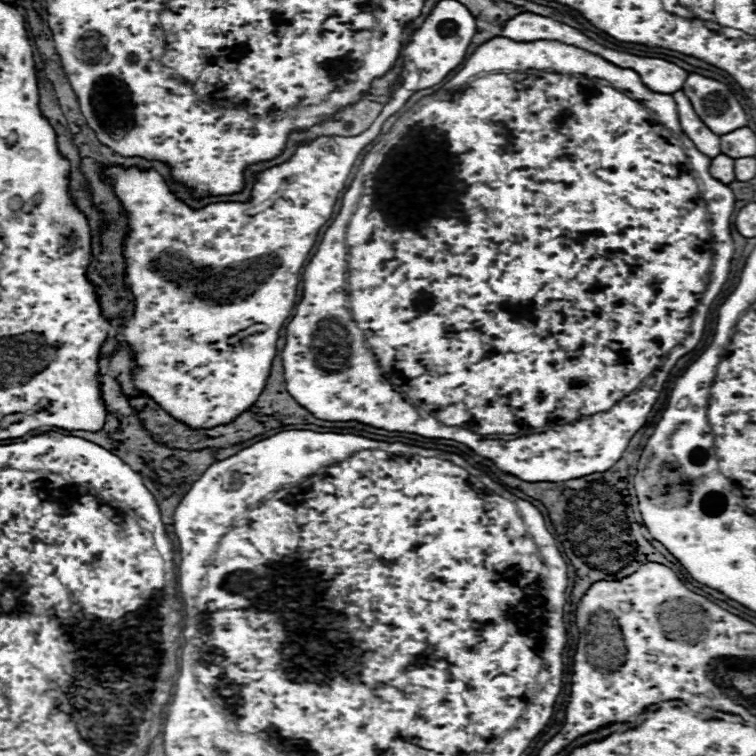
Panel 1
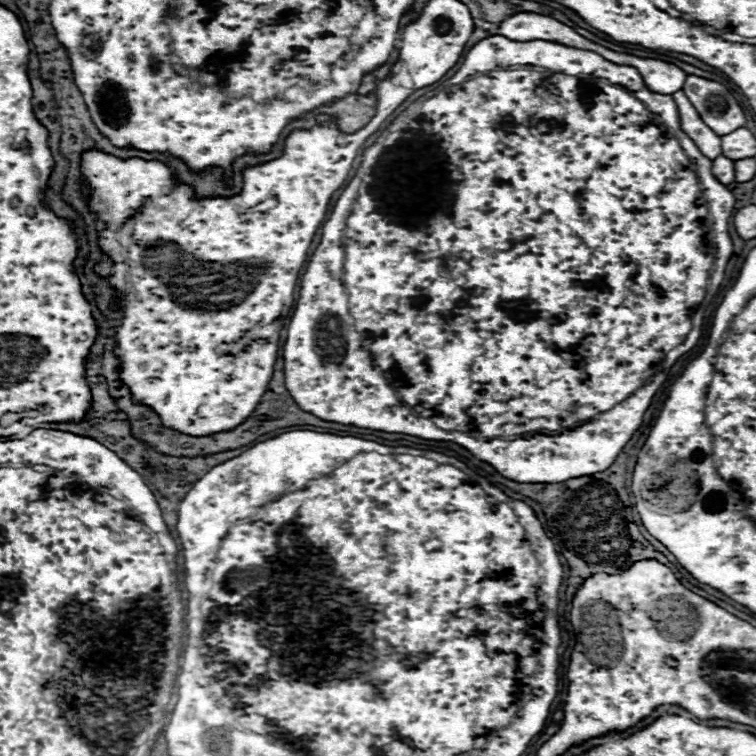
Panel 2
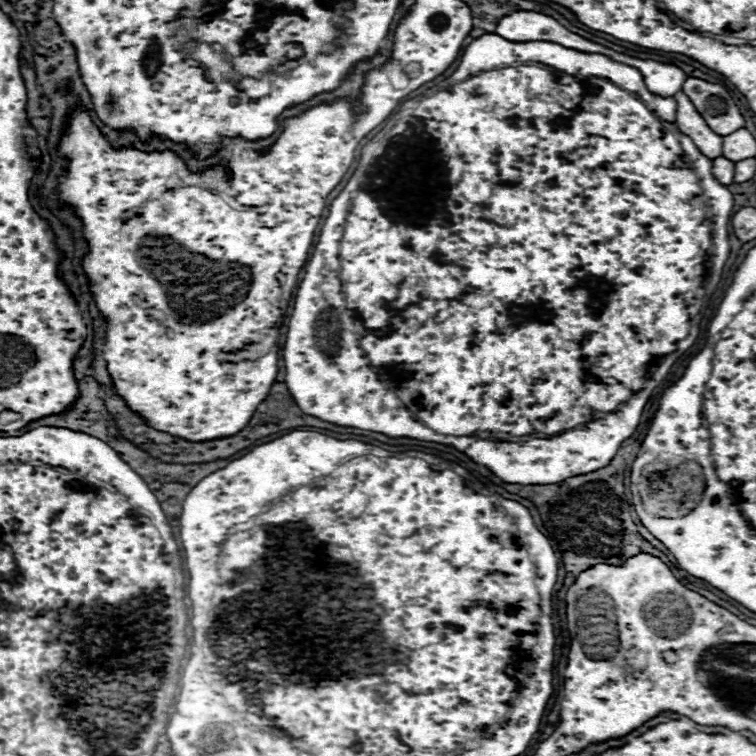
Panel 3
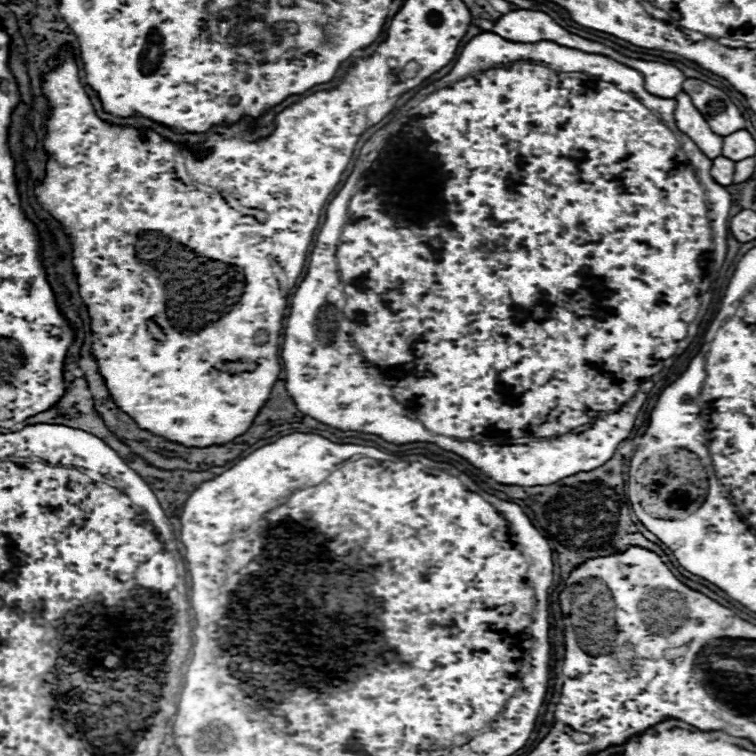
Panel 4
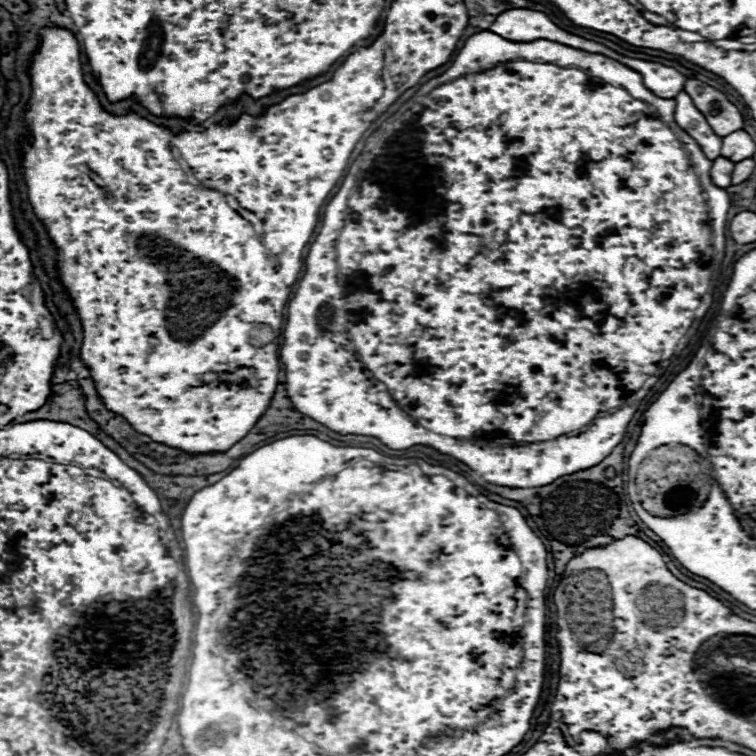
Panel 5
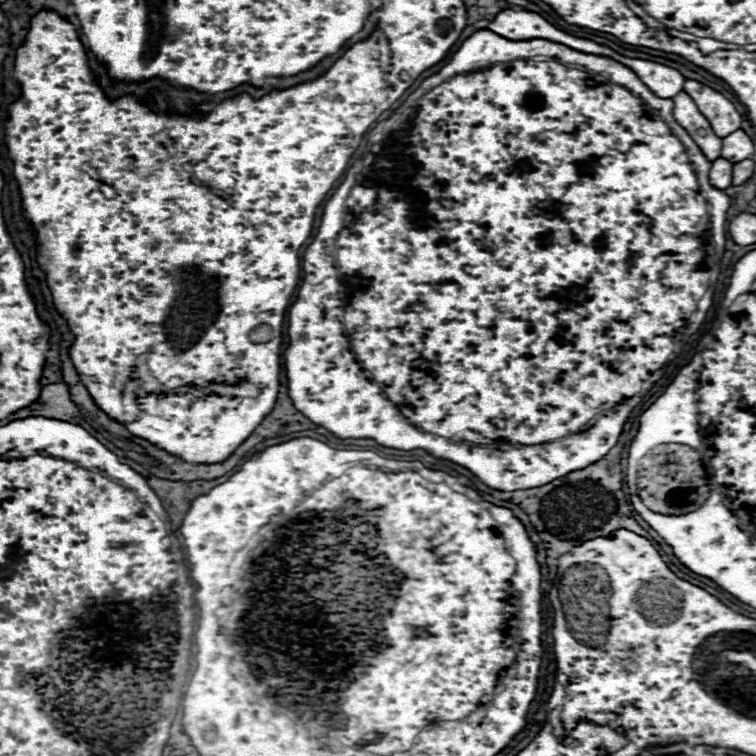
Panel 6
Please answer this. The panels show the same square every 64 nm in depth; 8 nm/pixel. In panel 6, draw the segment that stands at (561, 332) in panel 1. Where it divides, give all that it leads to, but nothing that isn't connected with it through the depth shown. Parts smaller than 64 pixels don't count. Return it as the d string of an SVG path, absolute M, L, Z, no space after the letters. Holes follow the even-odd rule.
M478 30L478 32L474 32L474 34L472 34L472 36L470 36L470 38L468 38L468 40L464 40L464 44L462 44L462 46L460 46L460 48L458 48L458 50L456 50L456 52L454 52L454 54L452 54L452 58L450 58L450 60L448 60L448 64L446 64L446 66L444 66L444 68L442 68L442 70L440 70L440 72L438 72L438 74L434 74L434 75L432 75L432 76L430 76L430 77L428 77L428 78L427 78L427 79L425 79L425 80L424 80L424 81L423 81L423 82L422 82L422 83L421 83L421 85L420 85L420 86L419 86L419 87L418 87L418 89L417 89L417 90L416 90L416 91L415 91L415 92L414 92L414 93L412 93L412 94L411 94L411 95L410 95L410 98L408 98L408 100L406 100L406 102L404 102L404 104L402 104L402 106L400 106L400 108L398 108L398 110L394 110L394 120L392 120L392 116L390 116L390 118L386 118L386 120L382 120L382 122L380 122L380 124L378 124L378 126L376 126L376 128L374 128L374 130L372 130L372 132L370 132L370 134L368 134L368 144L366 144L366 148L364 148L364 152L362 152L362 156L360 156L360 158L358 158L358 160L354 160L354 164L352 164L352 166L350 166L350 168L348 168L348 174L346 174L346 178L344 178L344 182L342 182L342 184L340 184L340 186L338 186L338 188L337 188L337 189L336 189L336 191L335 191L335 192L334 192L334 193L333 193L333 194L332 194L332 195L331 195L331 196L329 196L329 197L328 197L328 198L327 198L327 200L326 200L326 201L325 201L325 203L324 203L324 205L323 205L323 215L322 215L322 220L321 220L321 224L320 224L320 228L318 228L318 234L316 234L316 238L314 238L314 240L312 240L312 242L310 242L310 244L309 244L309 245L308 245L308 248L306 248L306 252L304 252L304 254L303 254L303 255L302 255L302 260L301 260L301 261L302 261L302 262L301 262L301 269L302 269L302 271L303 271L303 273L304 273L304 276L303 276L303 277L304 277L304 278L302 278L302 283L301 283L301 284L300 284L300 288L298 288L298 291L297 291L297 295L296 295L296 300L294 300L294 302L292 302L292 303L291 303L291 304L290 304L290 306L289 306L289 307L288 307L288 308L289 308L289 309L288 309L288 311L287 311L287 312L288 312L288 318L287 318L287 321L288 321L288 348L286 348L286 350L284 350L284 366L286 366L286 378L288 378L288 394L289 394L289 397L290 397L290 398L292 398L292 404L294 404L294 406L296 406L296 410L300 410L300 412L302 412L302 414L304 414L304 416L306 416L306 418L310 418L310 420L312 420L312 422L314 422L314 424L318 424L318 426L322 426L322 428L326 428L326 430L328 430L328 432L332 432L332 434L334 434L334 436L338 436L338 438L372 438L372 440L376 440L376 442L378 442L378 444L382 444L382 446L386 446L386 448L396 448L396 450L414 450L414 448L422 448L422 450L426 450L426 452L430 452L430 454L434 454L434 456L436 456L436 458L446 458L446 460L452 460L452 462L456 462L456 464L460 464L460 466L464 466L464 468L468 468L468 470L470 470L470 472L472 472L472 474L476 474L476 476L478 476L478 478L480 478L480 480L482 480L482 482L484 482L484 484L486 484L486 486L490 486L490 488L496 488L496 490L504 490L504 492L512 492L512 490L528 490L528 488L538 488L538 486L544 486L544 484L548 484L548 482L552 482L552 480L556 480L556 478L562 478L562 476L566 476L566 474L570 474L570 472L574 472L574 470L582 470L582 468L586 468L586 466L590 466L590 464L594 464L594 462L598 462L598 460L600 460L600 458L604 458L604 456L606 456L606 454L608 454L608 452L610 452L610 450L612 450L612 448L614 448L614 446L616 446L616 442L618 442L618 438L620 438L620 434L622 434L622 426L624 426L624 422L626 422L626 420L628 420L628 416L630 416L630 410L632 410L632 408L634 408L634 406L636 406L636 404L638 404L638 402L640 402L640 398L642 398L642 396L644 396L644 390L646 390L646 386L648 386L648 380L650 380L650 378L652 378L652 376L654 376L654 374L656 374L656 372L658 372L658 370L660 370L660 368L662 368L662 366L664 366L664 364L666 364L666 362L670 362L670 356L672 356L672 352L674 352L674 348L676 348L676 346L678 346L678 344L680 344L680 340L682 340L682 338L684 338L684 334L688 334L688 336L690 336L690 334L694 334L694 332L696 332L696 330L698 330L698 328L700 328L700 324L702 324L702 322L704 322L704 318L706 318L706 312L708 312L708 308L710 308L710 306L712 306L712 288L714 288L714 284L716 284L716 280L718 280L718 274L720 274L720 258L722 258L722 254L724 254L724 244L726 244L726 236L724 236L724 224L726 224L726 212L728 212L728 208L730 208L730 198L728 198L728 196L726 196L726 194L724 194L724 190L718 190L718 188L714 188L714 186L712 186L712 184L710 184L710 180L708 180L708 170L710 170L710 166L712 166L712 162L710 162L710 160L706 160L706 158L704 158L704 154L702 154L702 150L700 150L700 148L698 148L698 146L696 146L696 142L692 142L692 138L690 138L690 136L688 136L688 132L686 132L686 130L684 130L684 128L682 128L682 126L680 126L680 124L678 124L678 122L676 122L676 120L674 120L674 116L672 116L672 110L674 110L674 102L672 102L672 100L666 100L666 98L658 98L658 96L656 96L656 94L654 94L654 92L652 92L652 90L650 90L650 88L648 88L648 86L646 86L646 84L644 84L644 82L642 82L642 80L640 80L640 78L638 78L638 76L636 76L636 74L634 74L634 72L632 72L632 70L630 70L630 68L626 68L626 66L622 66L622 64L620 64L620 62L616 62L616 60L610 60L610 58L606 58L606 56L596 56L596 54L584 54L584 52L578 52L578 50L572 50L572 48L568 48L568 46L564 46L564 44L556 44L556 42L550 42L550 40L520 40L520 42L514 42L514 40L506 40L506 38L502 38L502 36L498 36L498 34L494 34L494 32L490 32L490 30ZM534 56L546 56L546 58L553 58L553 59L555 59L555 60L556 60L556 62L552 62L552 60L550 60L550 62L532 62L532 60L529 60L529 59L531 59L531 58L534 58ZM515 59L525 59L525 60L515 60ZM510 61L512 61L512 62L510 62ZM496 62L508 62L508 64L496 64ZM558 62L559 62L559 63L560 63L560 64L558 64ZM494 64L496 64L496 66L494 66ZM562 64L563 64L563 65L568 65L568 66L562 66ZM484 66L490 66L490 68L484 68ZM570 66L578 66L578 68L570 68ZM482 68L484 68L484 70L482 70ZM580 68L582 68L582 70L580 70ZM472 70L476 70L476 72L472 72ZM466 72L472 72L472 74L466 74ZM456 74L458 74L458 76L456 76ZM454 76L456 76L456 78L454 78ZM448 78L452 78L452 80L448 80ZM447 80L448 80L448 82L445 82L445 81L447 81ZM608 84L610 84L610 86L608 86ZM438 85L440 85L440 86L438 86ZM434 87L436 87L436 88L434 88ZM431 89L432 89L432 90L431 90ZM428 91L430 91L430 92L428 92ZM423 95L424 95L424 96L423 96ZM370 148L372 148L372 150L370 150ZM580 178L590 178L590 180L580 180ZM348 188L352 188L352 194L350 194L350 196L348 196ZM418 220L434 220L434 222L418 222ZM322 278L324 278L324 280L322 280ZM352 328L356 328L356 330L352 330ZM610 328L616 328L616 330L610 330ZM358 362L360 362L360 364L358 364ZM360 366L362 366L362 368L364 368L364 370L366 370L366 372L368 372L368 374L370 374L370 376L372 376L372 380L374 380L374 382L368 382L368 381L370 381L370 380L368 380L368 378L366 378L366 377L365 377L365 376L366 376L366 375L365 375L365 373L364 373L364 370L360 370ZM376 384L380 384L380 386L376 386ZM380 388L382 388L382 390L384 390L384 394L386 394L386 396L388 396L388 398L384 398L384 394L380 394ZM388 400L392 400L392 402L388 402ZM393 402L394 402L394 403L393 403ZM397 406L398 406L398 407L397 407ZM614 406L622 406L622 408L620 408L620 412L604 412L604 410L612 410L612 408L614 408ZM398 408L400 408L400 410L399 410L399 409L398 409ZM400 412L402 412L402 414L400 414ZM596 414L602 414L602 416L598 416L598 418L596 418L596 420L592 420L592 418L594 418L594 416L596 416ZM405 416L406 416L406 417L405 417ZM408 420L410 420L410 422L412 422L412 424L411 424L411 423L410 423L410 422L409 422L409 421L408 421ZM590 420L592 420L592 422L590 422ZM588 422L590 422L590 424L594 424L594 426L590 426L590 428L588 428L588 430L584 430L584 432L580 432L580 430L582 430L582 426L584 426L584 424L588 424ZM413 424L416 424L416 426L418 426L418 428L417 428L417 427L416 427L416 426L415 426L415 425L413 425ZM419 428L422 428L422 430L420 430L420 429L419 429ZM427 432L430 432L430 433L427 433ZM572 432L578 432L578 434L572 434ZM434 434L438 434L438 435L434 435ZM568 434L572 434L572 436L568 436ZM441 436L444 436L444 437L441 437ZM448 438L450 438L450 439L448 439ZM452 440L456 440L456 442L454 442L454 441L452 441ZM458 440L468 440L468 442L474 442L474 444L473 444L473 446L471 446L471 445L470 445L470 444L468 444L468 442L458 442ZM494 440L504 440L504 442L512 442L512 444L526 444L526 446L522 446L522 447L521 447L521 448L516 448L516 447L514 447L514 446L512 446L512 445L510 445L510 444L509 444L509 443L503 443L503 442L499 442L499 441L494 441ZM490 442L492 442L492 443L491 443L491 444L490 444ZM532 442L540 442L540 444L532 444ZM475 444L481 444L481 445L475 445ZM483 444L486 444L486 445L483 445ZM530 444L532 444L532 446L530 446Z

